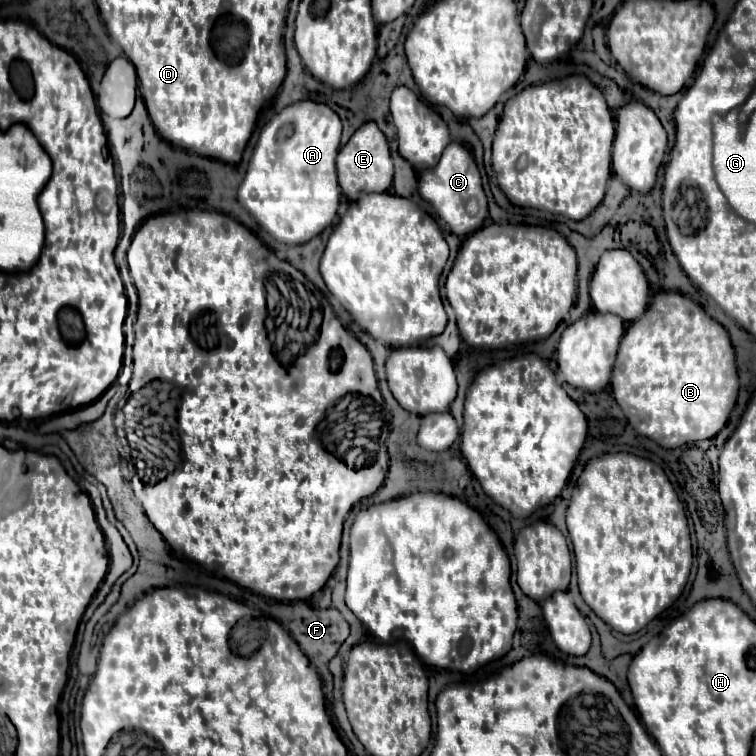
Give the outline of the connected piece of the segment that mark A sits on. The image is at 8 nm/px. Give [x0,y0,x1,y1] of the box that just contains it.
[239,100,341,244]

